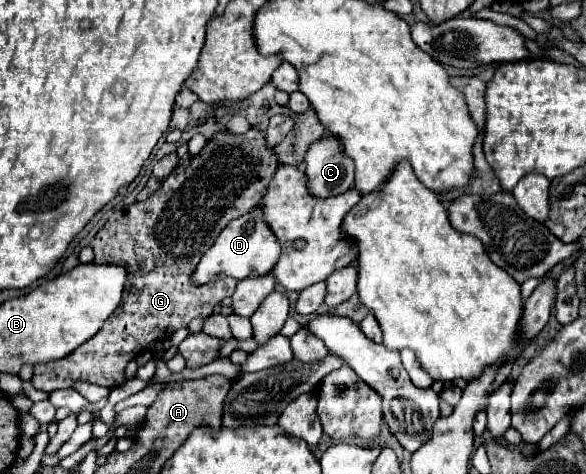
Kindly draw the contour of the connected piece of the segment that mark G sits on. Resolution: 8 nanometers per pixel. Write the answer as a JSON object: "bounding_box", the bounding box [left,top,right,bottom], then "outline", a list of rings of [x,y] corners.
{"bounding_box":[31,128,279,392],"outline":[[[251,128],[245,134],[235,136],[221,130],[215,134],[213,140],[205,144],[205,148],[195,158],[183,160],[183,164],[179,162],[179,166],[161,184],[161,188],[155,194],[151,194],[145,202],[133,202],[129,206],[119,208],[107,220],[107,224],[97,232],[93,240],[93,252],[95,252],[93,262],[123,266],[127,270],[127,282],[125,282],[127,294],[123,294],[123,300],[117,306],[117,310],[111,314],[109,320],[105,320],[101,332],[97,332],[97,336],[89,340],[89,344],[81,344],[81,348],[75,348],[69,356],[61,360],[53,360],[53,364],[37,364],[37,368],[33,368],[31,384],[37,390],[47,390],[47,392],[59,388],[71,388],[77,380],[85,380],[107,388],[123,386],[127,362],[133,360],[137,354],[141,354],[143,348],[151,348],[155,342],[169,340],[173,332],[185,328],[195,318],[207,318],[213,312],[215,304],[219,304],[225,296],[231,296],[235,292],[237,280],[225,278],[215,284],[193,286],[189,280],[191,272],[195,270],[203,252],[215,242],[219,232],[227,226],[227,222],[243,216],[261,200],[277,166],[279,166],[277,156],[271,148],[265,146],[263,132]]]}

